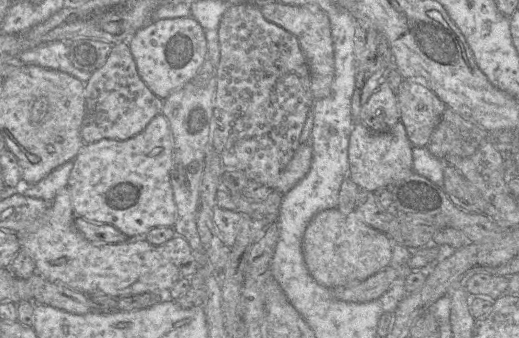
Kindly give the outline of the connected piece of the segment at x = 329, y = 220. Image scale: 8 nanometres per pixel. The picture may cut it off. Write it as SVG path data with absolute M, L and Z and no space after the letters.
M337 207L315 214L308 223L302 242L305 264L314 280L327 288L354 286L391 263L394 242L369 226L355 210L342 213Z

